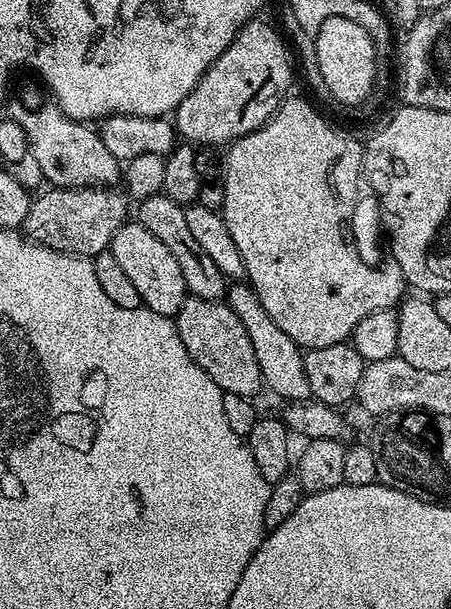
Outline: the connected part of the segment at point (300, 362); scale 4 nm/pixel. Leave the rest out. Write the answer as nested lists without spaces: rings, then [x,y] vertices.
[[[237,280],[228,287],[227,304],[239,320],[243,320],[243,328],[247,328],[247,336],[251,336],[251,348],[255,348],[255,360],[259,360],[259,372],[262,383],[269,386],[289,402],[300,402],[310,397],[309,385],[307,384],[307,372],[305,371],[305,355],[302,347],[298,346],[271,316],[259,304],[259,296],[255,296],[252,286],[246,281]]]

